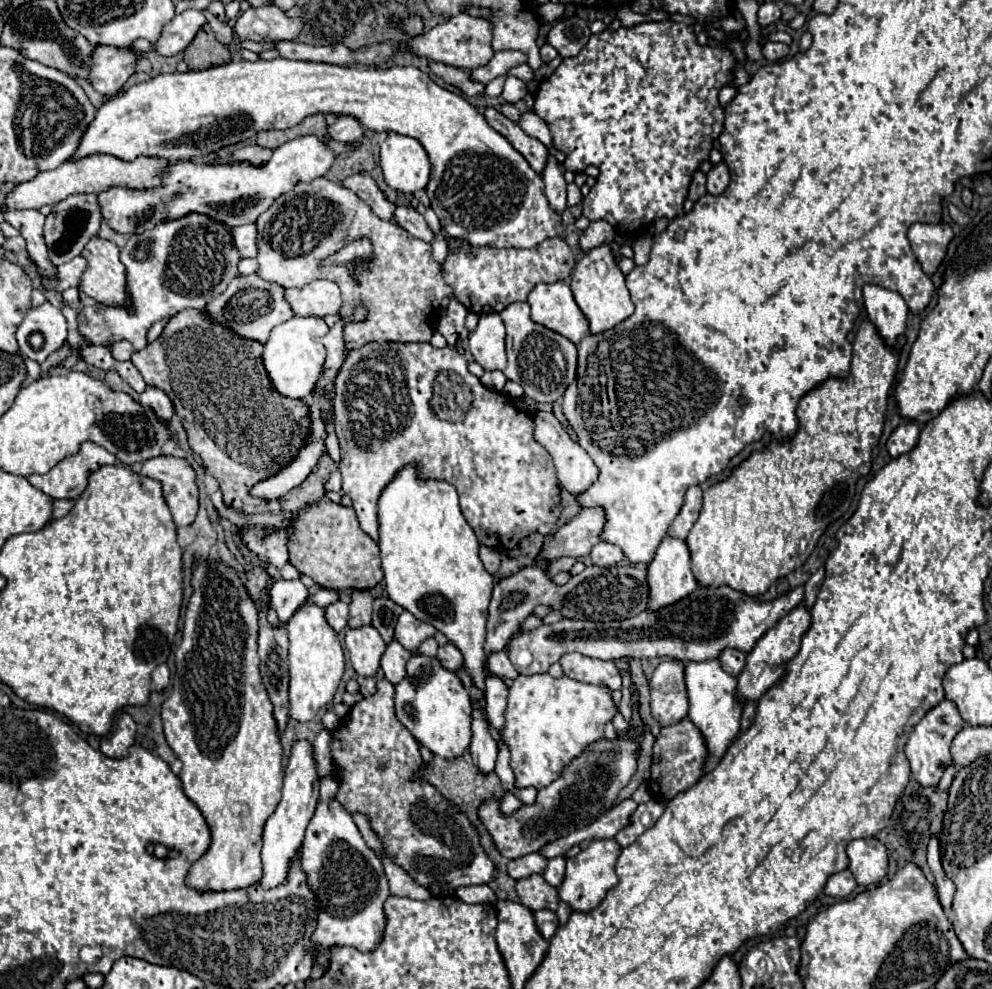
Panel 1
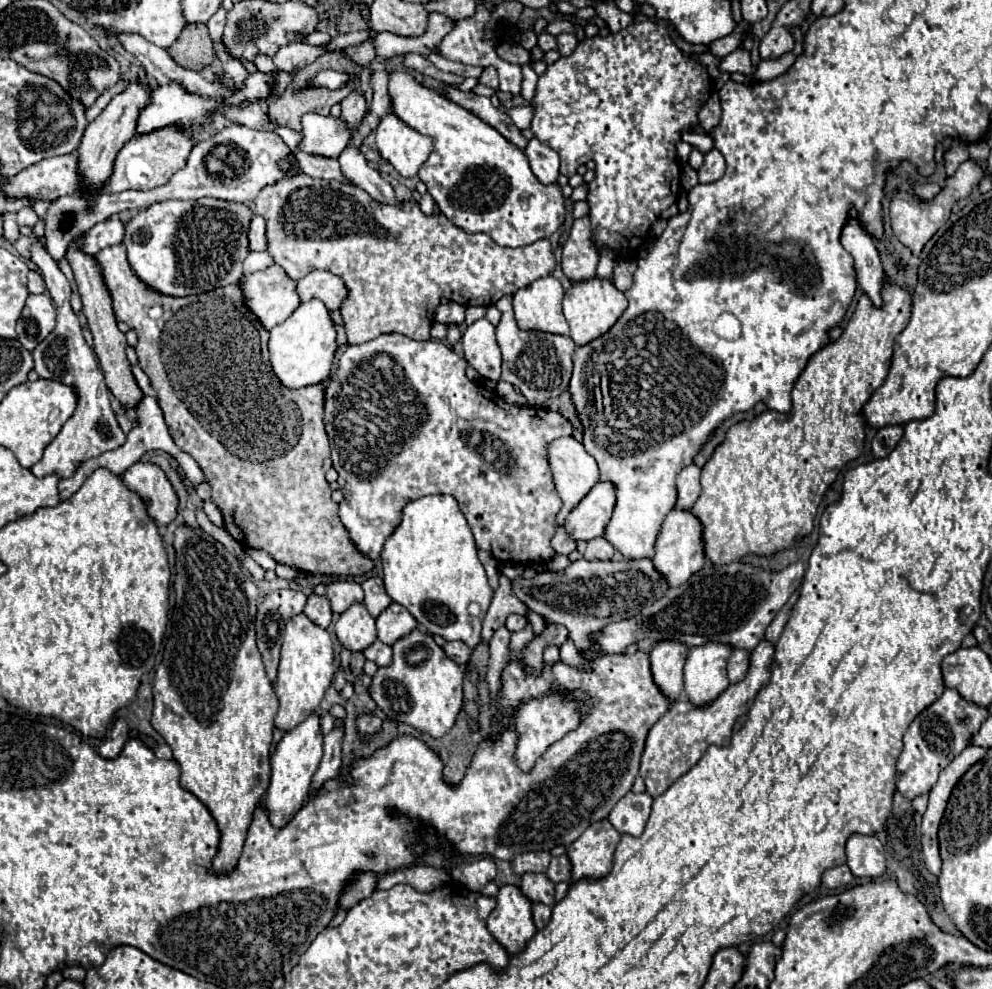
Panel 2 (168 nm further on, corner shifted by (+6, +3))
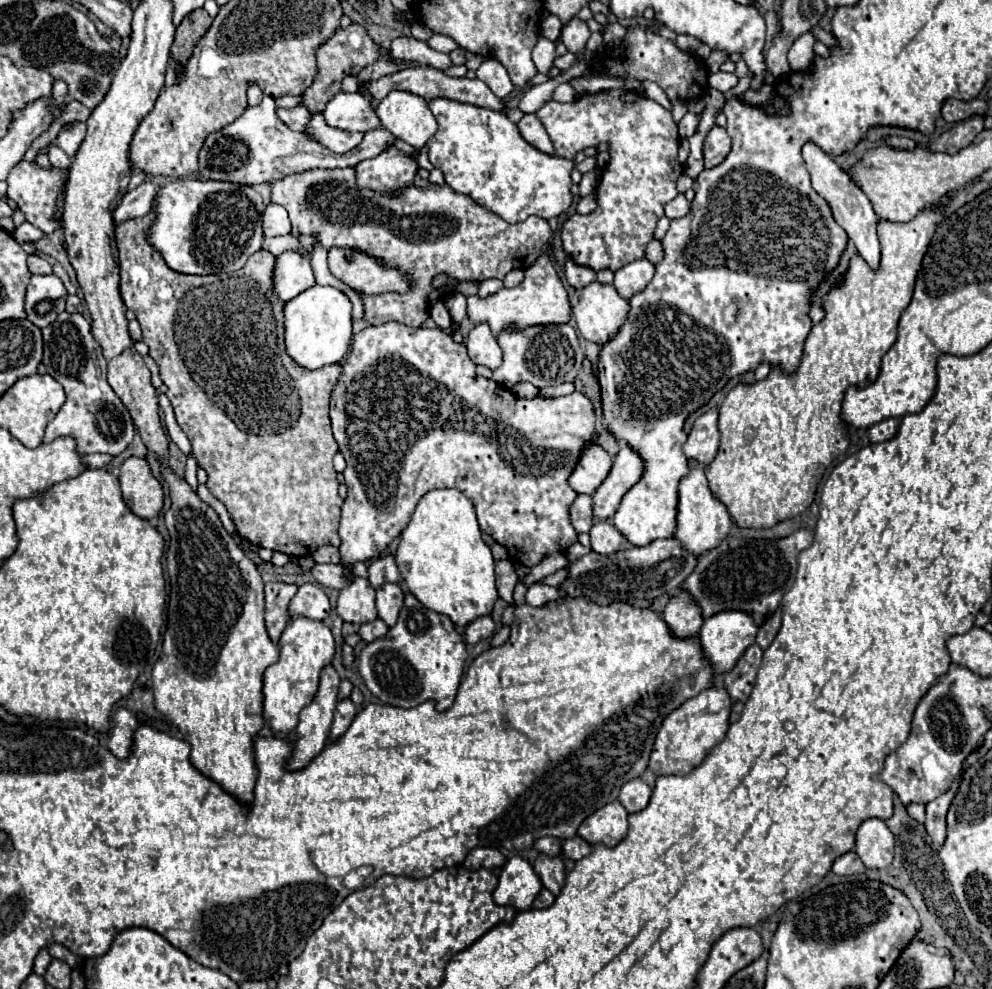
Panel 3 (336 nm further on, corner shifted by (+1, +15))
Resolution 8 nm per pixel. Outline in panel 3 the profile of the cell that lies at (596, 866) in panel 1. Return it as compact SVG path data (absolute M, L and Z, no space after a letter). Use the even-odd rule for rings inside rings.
M614 800L604 808L598 808L592 816L588 816L580 824L578 836L592 846L604 844L608 848L614 848L626 836L626 830L628 830L628 812L618 800Z

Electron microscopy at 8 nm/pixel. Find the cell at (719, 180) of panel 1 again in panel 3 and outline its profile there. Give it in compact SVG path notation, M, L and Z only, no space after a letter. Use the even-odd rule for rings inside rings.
M712 128L704 140L704 168L714 168L728 156L732 148L730 136L724 128Z

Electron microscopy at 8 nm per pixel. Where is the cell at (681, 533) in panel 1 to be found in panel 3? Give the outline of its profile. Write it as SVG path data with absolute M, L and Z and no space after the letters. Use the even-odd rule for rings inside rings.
M712 410L694 422L694 428L688 434L688 442L684 444L684 454L688 460L696 460L702 466L708 466L714 460L720 440L716 422L718 422L718 410Z

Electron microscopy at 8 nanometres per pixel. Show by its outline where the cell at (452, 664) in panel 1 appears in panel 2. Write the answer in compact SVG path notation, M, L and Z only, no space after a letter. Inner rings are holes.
M457 640L457 642L447 642L445 644L445 654L451 658L451 660L455 660L459 666L465 666L467 662L469 662L469 658L471 658L471 654L473 654L473 648L469 648L465 642L461 642L461 640Z

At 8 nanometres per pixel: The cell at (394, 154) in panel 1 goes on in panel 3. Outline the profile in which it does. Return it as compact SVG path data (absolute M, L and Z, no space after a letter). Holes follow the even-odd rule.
M390 92L378 104L376 114L384 130L418 152L438 132L436 118L432 116L426 100L410 92Z

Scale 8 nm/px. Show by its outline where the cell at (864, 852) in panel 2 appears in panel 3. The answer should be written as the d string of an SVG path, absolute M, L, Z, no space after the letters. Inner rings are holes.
M864 820L856 832L854 852L866 868L888 868L894 858L894 836L882 820Z

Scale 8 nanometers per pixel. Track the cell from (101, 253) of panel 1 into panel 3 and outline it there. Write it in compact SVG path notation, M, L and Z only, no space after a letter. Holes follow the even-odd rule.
M148 212L146 216L126 220L116 228L116 244L118 244L118 252L120 252L120 294L122 294L126 308L136 312L136 320L142 326L142 340L150 348L148 354L156 360L156 364L160 368L160 378L168 386L166 396L170 398L170 404L174 408L176 422L182 428L182 432L188 436L198 466L202 466L208 474L208 482L206 482L208 490L226 506L232 522L236 524L238 534L252 544L258 544L258 546L264 546L270 550L278 550L278 552L284 552L284 554L296 556L296 558L310 556L320 546L328 546L328 544L338 548L340 546L338 522L340 522L340 506L344 500L338 496L336 470L332 468L332 458L338 452L338 444L336 444L332 430L330 430L328 400L330 400L330 394L332 394L332 388L334 388L338 376L342 374L342 366L332 364L332 366L324 366L320 370L304 370L286 354L284 314L282 314L284 302L278 300L272 292L272 268L274 268L276 258L270 252L258 250L256 254L252 254L248 258L244 268L240 268L238 272L230 272L230 274L210 274L210 276L178 274L166 266L164 258L144 238L144 232L146 232L146 228L150 228L152 220L154 220L154 214Z

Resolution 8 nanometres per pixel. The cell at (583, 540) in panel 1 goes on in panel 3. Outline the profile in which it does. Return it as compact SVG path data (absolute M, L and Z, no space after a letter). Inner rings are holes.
M626 444L620 446L620 452L614 456L612 470L606 480L592 494L592 514L598 520L610 520L622 500L622 496L640 480L642 460Z

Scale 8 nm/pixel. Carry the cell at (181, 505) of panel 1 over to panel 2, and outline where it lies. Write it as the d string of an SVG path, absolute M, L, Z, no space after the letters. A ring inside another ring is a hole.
M135 462L121 476L123 484L147 506L147 514L157 526L167 526L177 516L177 494L165 472L151 462Z

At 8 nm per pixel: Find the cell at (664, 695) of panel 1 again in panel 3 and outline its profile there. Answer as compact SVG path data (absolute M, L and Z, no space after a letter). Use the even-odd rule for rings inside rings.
M680 592L678 596L670 598L662 618L676 638L694 638L704 622L698 604L688 592Z

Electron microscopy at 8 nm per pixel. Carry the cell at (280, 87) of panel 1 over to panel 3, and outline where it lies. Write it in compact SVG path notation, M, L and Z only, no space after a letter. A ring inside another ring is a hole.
M448 98L428 100L428 106L438 120L438 132L426 144L428 160L434 168L442 170L446 184L456 194L472 198L508 224L524 222L528 216L548 220L570 208L572 160L548 156L530 146L504 112Z

